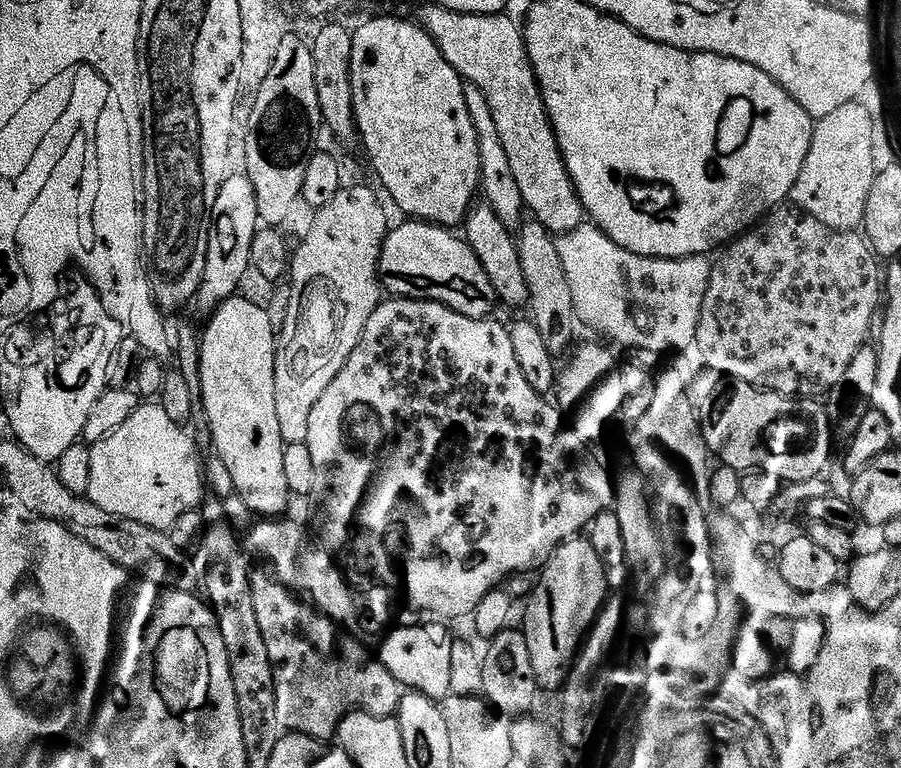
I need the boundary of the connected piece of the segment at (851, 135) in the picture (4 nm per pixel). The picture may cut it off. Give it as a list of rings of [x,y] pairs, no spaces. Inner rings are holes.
[[[847,104],[839,110],[833,110],[831,114],[826,114],[826,118],[815,121],[810,154],[806,154],[806,162],[802,162],[802,174],[798,174],[798,182],[794,182],[790,200],[807,216],[818,218],[818,222],[839,232],[850,232],[863,225],[866,214],[864,199],[868,195],[871,178],[871,124],[868,114],[864,108]]]

